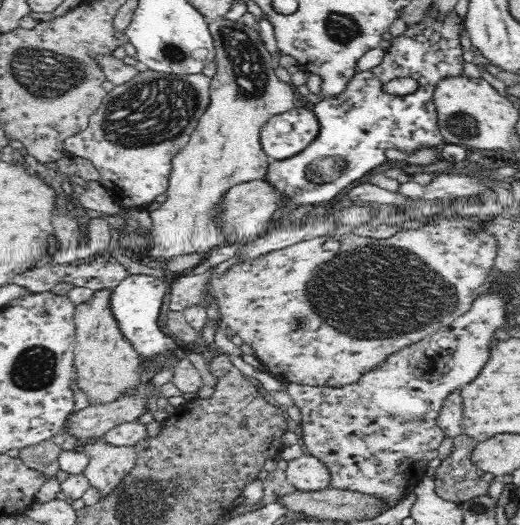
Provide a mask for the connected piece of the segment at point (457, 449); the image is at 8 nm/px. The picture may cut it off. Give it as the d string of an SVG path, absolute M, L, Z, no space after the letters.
M459 433L457 436L453 437L453 440L451 453L442 460L442 463L437 467L434 473L434 491L439 497L460 504L465 502L468 498L487 493L487 489L494 475L477 468L470 461L471 451L477 444L477 441L473 437Z

